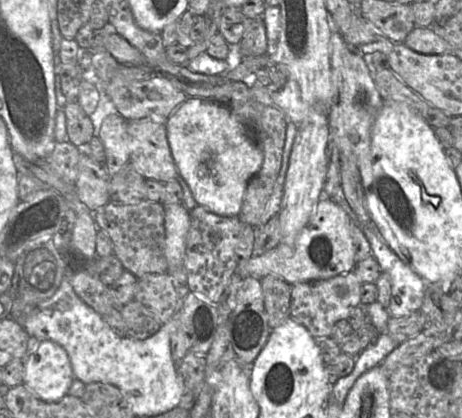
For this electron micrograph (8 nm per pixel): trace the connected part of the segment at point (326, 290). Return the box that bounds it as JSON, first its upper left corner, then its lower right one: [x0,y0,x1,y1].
[290,271,362,339]

